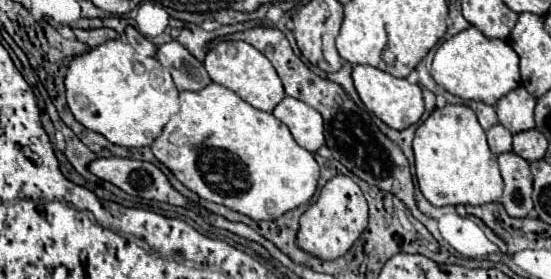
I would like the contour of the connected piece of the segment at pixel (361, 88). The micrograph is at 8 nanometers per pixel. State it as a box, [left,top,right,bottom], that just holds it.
[352,64,424,130]

